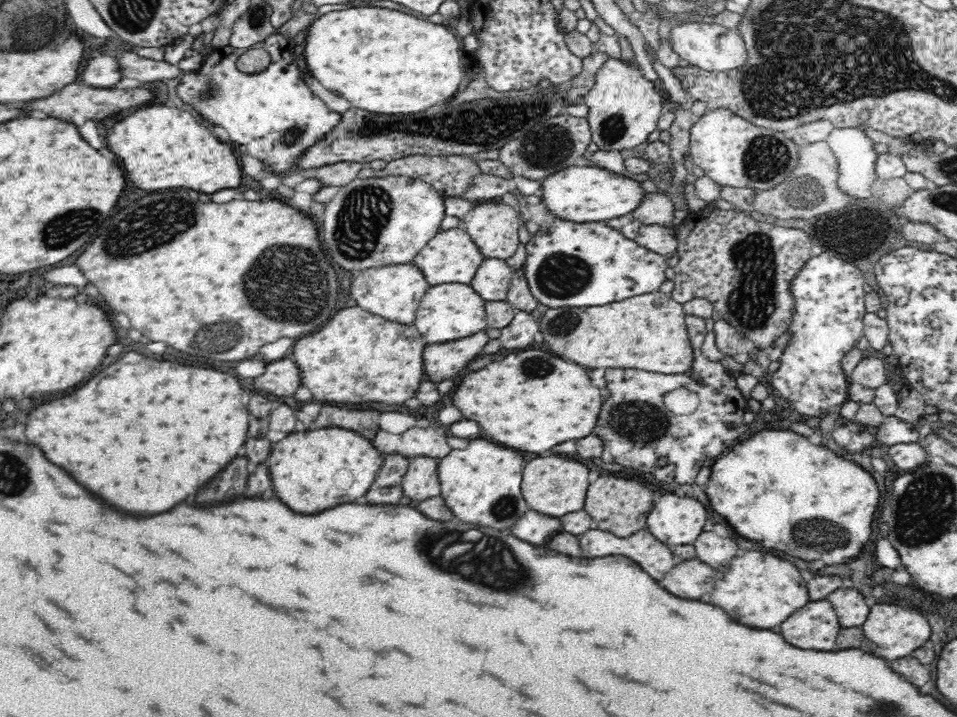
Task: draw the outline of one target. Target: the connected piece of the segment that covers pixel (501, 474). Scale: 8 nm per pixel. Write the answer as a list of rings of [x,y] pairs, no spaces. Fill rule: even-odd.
[[[472,440],[468,448],[452,450],[440,460],[438,476],[442,482],[441,496],[462,522],[506,530],[508,526],[514,526],[524,510],[528,510],[526,500],[520,496],[522,466],[524,458],[518,452],[496,446],[488,440]]]

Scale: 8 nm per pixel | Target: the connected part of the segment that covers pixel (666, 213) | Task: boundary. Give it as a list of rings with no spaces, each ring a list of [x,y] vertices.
[[[660,190],[659,193],[645,193],[642,204],[632,214],[642,225],[658,224],[675,228],[672,224],[674,211],[672,201]]]

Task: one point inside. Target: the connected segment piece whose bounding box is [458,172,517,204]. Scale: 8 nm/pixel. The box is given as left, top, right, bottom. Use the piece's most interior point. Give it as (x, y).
(485, 187)

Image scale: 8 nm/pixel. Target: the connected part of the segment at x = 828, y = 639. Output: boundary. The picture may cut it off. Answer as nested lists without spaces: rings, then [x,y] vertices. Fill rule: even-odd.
[[[828,600],[808,602],[804,608],[794,612],[782,626],[784,638],[798,648],[814,648],[830,652],[840,632],[838,616]]]

